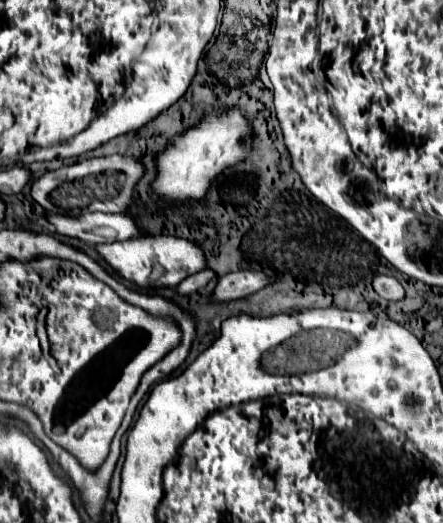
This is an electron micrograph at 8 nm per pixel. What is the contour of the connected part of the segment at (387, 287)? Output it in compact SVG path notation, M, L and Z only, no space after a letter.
M375 276L373 288L385 300L403 300L403 296L405 296L403 286L393 276Z

